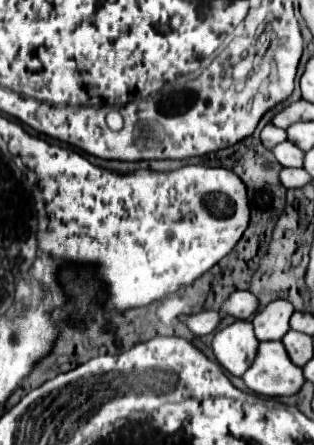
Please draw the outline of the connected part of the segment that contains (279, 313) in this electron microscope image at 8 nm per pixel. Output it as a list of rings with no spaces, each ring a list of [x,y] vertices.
[[[288,300],[270,302],[264,310],[260,310],[252,324],[256,338],[262,340],[282,340],[284,334],[290,330],[290,316],[294,314],[294,306]]]

